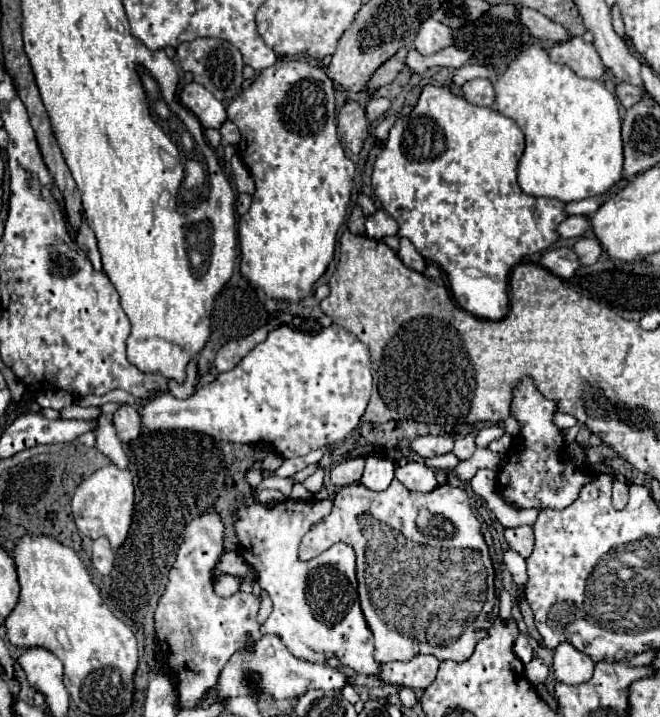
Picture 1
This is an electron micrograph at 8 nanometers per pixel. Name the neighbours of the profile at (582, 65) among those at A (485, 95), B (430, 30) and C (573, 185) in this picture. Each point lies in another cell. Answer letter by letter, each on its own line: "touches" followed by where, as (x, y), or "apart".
A: apart
B: apart
C: touches (571, 68)

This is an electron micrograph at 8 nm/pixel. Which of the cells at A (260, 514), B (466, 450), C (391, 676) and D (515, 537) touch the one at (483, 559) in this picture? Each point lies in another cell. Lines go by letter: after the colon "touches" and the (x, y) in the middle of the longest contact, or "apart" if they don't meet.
A: touches (355, 574)
B: apart
C: touches (412, 658)
D: apart

